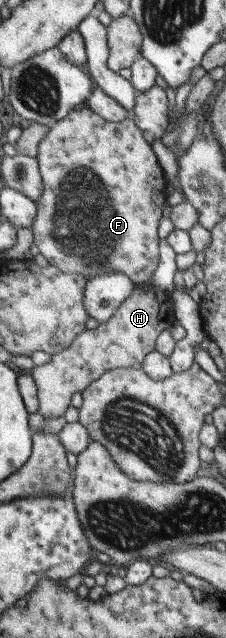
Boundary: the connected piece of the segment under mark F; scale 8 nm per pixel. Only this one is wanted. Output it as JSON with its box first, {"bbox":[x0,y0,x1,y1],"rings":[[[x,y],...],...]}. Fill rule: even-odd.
{"bbox":[32,108,165,285],"rings":[[[91,108],[89,109],[76,109],[71,111],[67,117],[64,117],[61,121],[58,121],[54,126],[51,127],[51,133],[41,141],[41,145],[39,146],[39,155],[38,160],[40,163],[41,173],[45,183],[45,193],[41,195],[41,199],[39,199],[38,203],[38,218],[35,219],[34,226],[32,227],[34,241],[38,251],[49,261],[49,263],[57,266],[61,271],[65,273],[81,273],[88,280],[93,279],[93,277],[97,277],[97,275],[103,275],[103,273],[111,273],[111,271],[115,271],[115,273],[123,273],[123,275],[127,275],[127,279],[131,280],[131,283],[134,285],[147,283],[147,279],[155,279],[155,269],[159,267],[159,254],[158,254],[158,243],[159,239],[157,239],[157,223],[159,223],[159,217],[161,217],[161,211],[163,211],[163,205],[165,205],[165,197],[163,195],[159,195],[159,191],[163,191],[163,173],[161,173],[161,169],[159,169],[159,165],[157,165],[157,161],[155,161],[155,155],[153,155],[153,151],[151,151],[151,147],[147,145],[146,137],[143,136],[142,131],[137,129],[137,125],[134,123],[134,120],[131,116],[125,118],[123,121],[113,123],[103,119],[103,116],[97,115],[95,111]],[[137,179],[137,183],[139,183],[139,179],[141,179],[141,183],[143,183],[143,189],[145,189],[145,185],[147,185],[147,189],[155,189],[155,195],[159,195],[159,197],[117,197],[117,195],[121,195],[121,191],[119,191],[119,183],[129,183],[129,185],[133,185],[133,181]]]}

